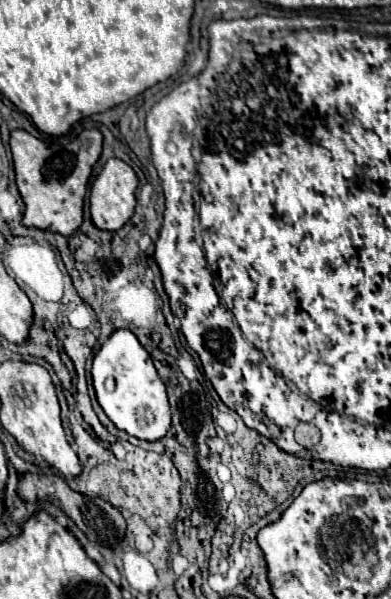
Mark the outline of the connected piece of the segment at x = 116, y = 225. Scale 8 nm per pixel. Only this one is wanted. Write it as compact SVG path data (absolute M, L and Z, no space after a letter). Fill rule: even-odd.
M111 158L107 160L107 164L103 166L103 170L99 172L99 176L95 178L93 186L91 186L91 218L93 224L101 230L119 230L131 216L135 210L135 188L137 188L137 176L133 172L131 166L127 166L123 160L119 158Z

